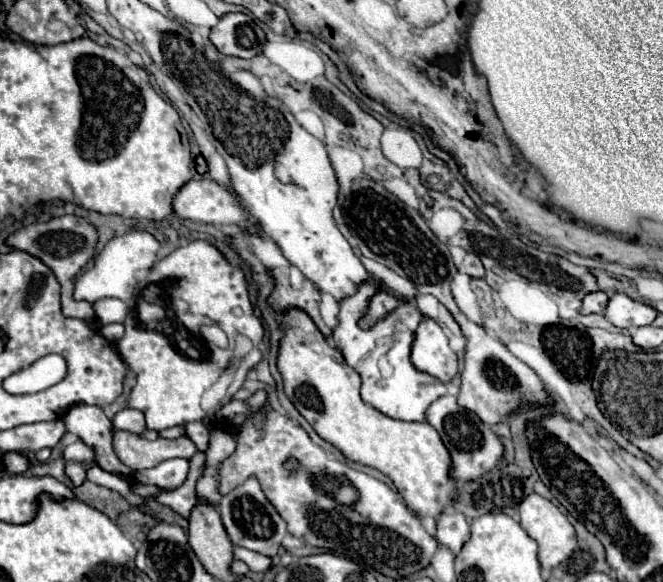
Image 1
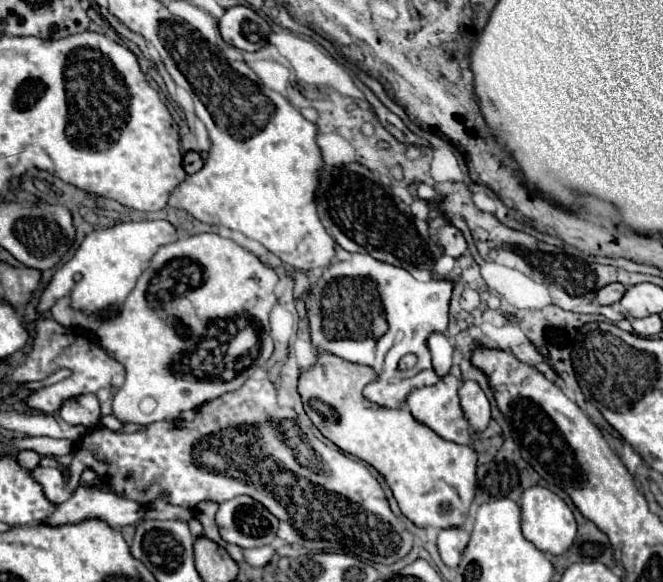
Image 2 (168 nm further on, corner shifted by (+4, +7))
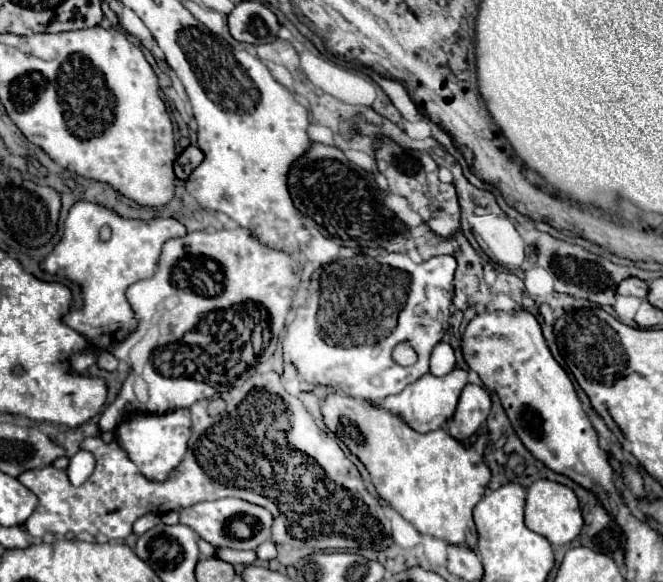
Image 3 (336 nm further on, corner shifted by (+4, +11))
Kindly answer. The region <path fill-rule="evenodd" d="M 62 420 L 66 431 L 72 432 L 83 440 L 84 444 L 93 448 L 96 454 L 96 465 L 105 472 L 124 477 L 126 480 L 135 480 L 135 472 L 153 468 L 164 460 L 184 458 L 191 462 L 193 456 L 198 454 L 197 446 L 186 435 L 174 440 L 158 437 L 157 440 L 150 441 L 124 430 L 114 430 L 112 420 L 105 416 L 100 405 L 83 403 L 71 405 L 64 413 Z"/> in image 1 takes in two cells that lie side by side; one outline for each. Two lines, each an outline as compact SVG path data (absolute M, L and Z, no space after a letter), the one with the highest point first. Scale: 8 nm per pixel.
M90 404L71 405L62 417L66 431L72 432L84 444L91 446L96 454L96 465L105 472L135 480L135 471L125 466L113 448L114 427L112 420L105 416L102 406Z
M114 430L113 448L117 458L135 472L153 468L172 458L191 462L198 454L197 446L186 435L174 440L158 437L150 441L124 430Z

